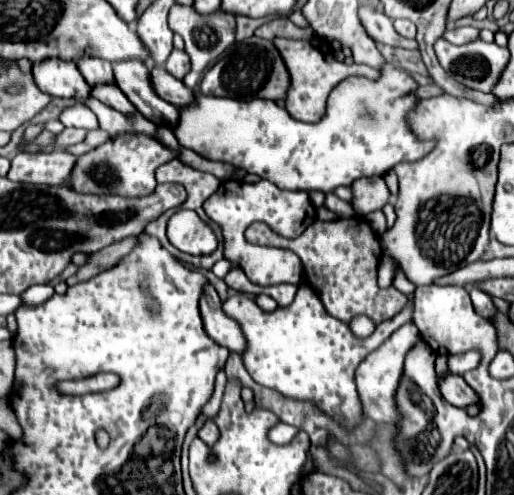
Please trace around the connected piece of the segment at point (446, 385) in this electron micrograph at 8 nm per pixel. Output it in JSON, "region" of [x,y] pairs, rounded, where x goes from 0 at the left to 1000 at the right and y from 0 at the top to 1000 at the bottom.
{"region":[[[875,747],[852,768],[852,780],[856,780],[860,800],[864,800],[875,816],[883,816],[883,820],[907,824],[911,816],[934,816],[934,804],[930,804],[926,792],[907,776],[907,768],[903,768],[899,760],[879,756]]]}

